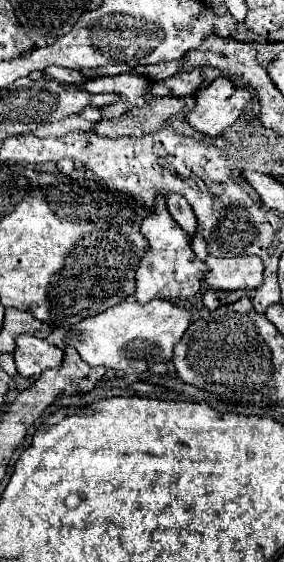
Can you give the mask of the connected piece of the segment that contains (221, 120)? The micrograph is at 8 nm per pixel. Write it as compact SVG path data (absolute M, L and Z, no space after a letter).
M216 77L196 95L196 107L186 115L186 121L204 135L216 137L230 127L244 109L252 103L246 87L238 87L228 77Z

